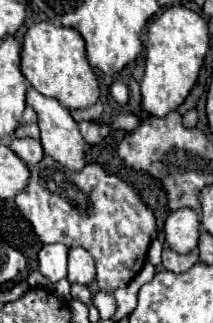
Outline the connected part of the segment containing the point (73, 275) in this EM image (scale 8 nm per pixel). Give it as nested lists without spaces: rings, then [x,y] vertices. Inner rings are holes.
[[[83,248],[69,250],[69,282],[91,284],[95,280],[95,262],[93,256]]]

